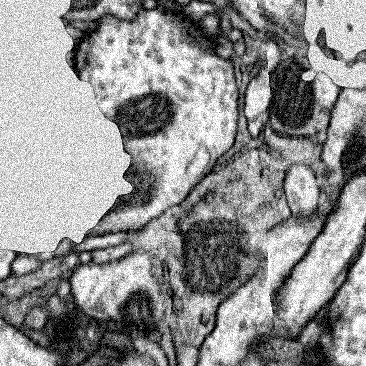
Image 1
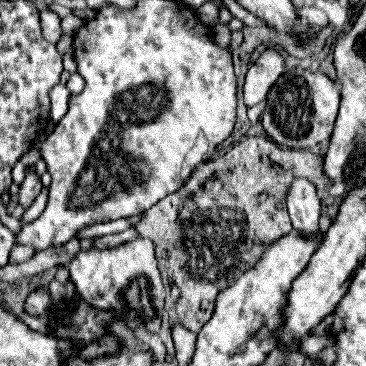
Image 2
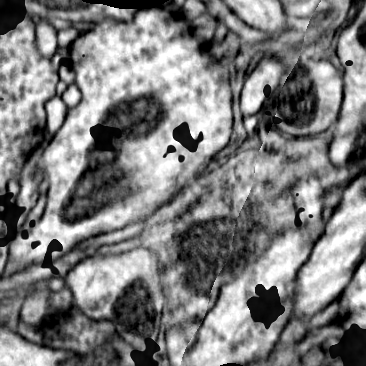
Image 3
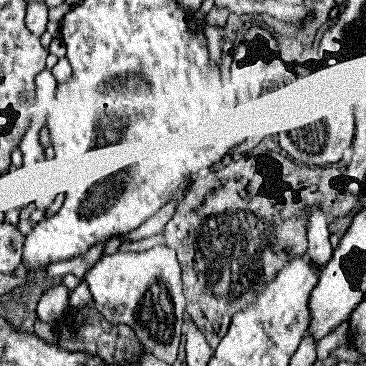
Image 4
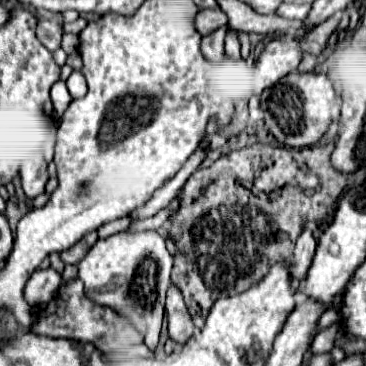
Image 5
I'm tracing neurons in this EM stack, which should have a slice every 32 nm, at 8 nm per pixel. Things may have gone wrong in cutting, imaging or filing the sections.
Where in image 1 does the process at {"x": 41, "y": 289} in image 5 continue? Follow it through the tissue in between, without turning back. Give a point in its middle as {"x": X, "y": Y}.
{"x": 36, "y": 321}

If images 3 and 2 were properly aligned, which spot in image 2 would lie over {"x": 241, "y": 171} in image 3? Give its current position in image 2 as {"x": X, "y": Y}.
{"x": 245, "y": 159}

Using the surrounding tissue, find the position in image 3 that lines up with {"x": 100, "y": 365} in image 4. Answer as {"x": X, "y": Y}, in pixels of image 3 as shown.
{"x": 81, "y": 361}

